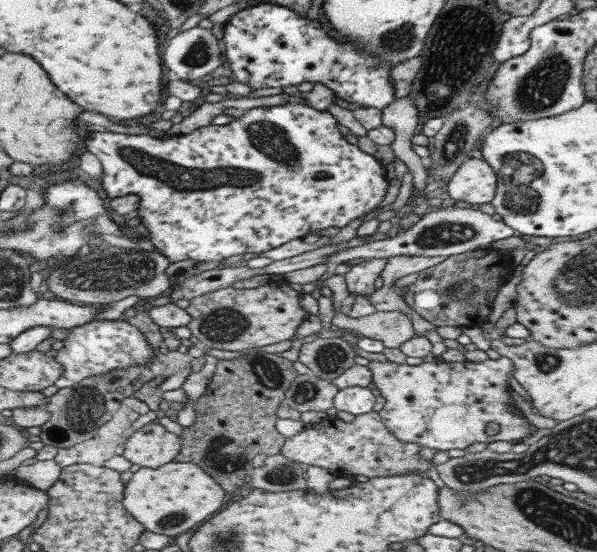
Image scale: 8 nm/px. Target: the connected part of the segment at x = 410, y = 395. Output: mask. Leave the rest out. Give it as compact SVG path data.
M501 357L498 359L487 359L483 362L423 362L416 366L410 366L408 364L398 364L395 362L387 361L370 361L367 367L372 371L372 383L374 388L380 392L380 394L386 399L384 407L379 411L380 417L384 421L384 426L388 428L388 431L396 435L397 439L404 442L416 443L421 447L435 448L436 450L448 451L448 450L464 450L476 442L484 442L484 444L490 444L490 442L496 442L496 440L504 440L504 442L520 443L522 438L528 438L532 436L532 423L524 417L520 408L516 406L516 400L510 395L510 374L514 372L514 363L508 357Z

